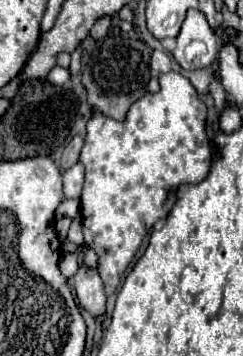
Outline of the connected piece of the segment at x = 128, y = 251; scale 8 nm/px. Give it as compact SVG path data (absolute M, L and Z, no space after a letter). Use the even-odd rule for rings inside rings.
M167 72L167 74L161 74L159 76L159 82L161 82L161 90L157 94L145 94L143 98L139 98L127 112L125 120L113 120L113 118L107 118L103 114L93 114L89 124L87 124L87 136L85 136L85 144L83 144L83 150L81 150L81 156L79 156L79 162L85 166L85 184L83 184L83 194L81 194L81 224L83 224L83 234L85 234L85 244L97 252L99 256L99 262L97 262L97 270L101 274L101 280L105 284L105 294L111 296L117 292L119 284L121 284L121 276L123 272L127 270L127 266L131 264L135 252L139 250L145 234L163 218L167 218L169 210L171 210L171 202L175 198L175 192L179 190L179 186L183 184L197 184L201 180L207 178L209 174L209 168L211 168L211 144L209 144L209 138L207 138L207 132L205 132L205 120L207 120L207 108L205 104L199 100L197 96L197 90L195 86L185 78L181 76L179 72Z

